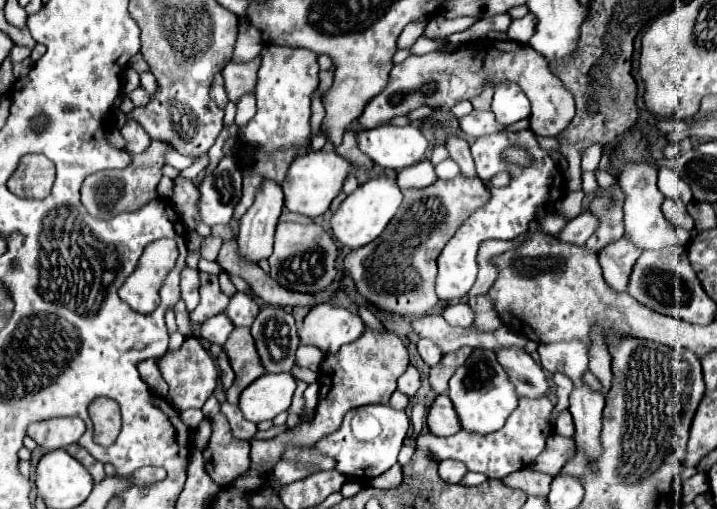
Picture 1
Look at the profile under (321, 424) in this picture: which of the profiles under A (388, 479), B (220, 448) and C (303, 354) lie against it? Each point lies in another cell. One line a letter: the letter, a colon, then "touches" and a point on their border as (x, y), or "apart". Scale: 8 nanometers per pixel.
A: apart
B: touches (249, 456)
C: touches (320, 362)

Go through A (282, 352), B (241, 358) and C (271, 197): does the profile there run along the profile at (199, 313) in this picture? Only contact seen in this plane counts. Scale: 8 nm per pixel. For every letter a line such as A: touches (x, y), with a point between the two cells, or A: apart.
A: apart
B: apart
C: apart

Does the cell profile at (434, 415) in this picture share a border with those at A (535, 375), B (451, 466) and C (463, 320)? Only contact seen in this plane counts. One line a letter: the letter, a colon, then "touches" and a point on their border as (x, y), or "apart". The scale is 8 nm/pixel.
A: apart
B: apart
C: apart

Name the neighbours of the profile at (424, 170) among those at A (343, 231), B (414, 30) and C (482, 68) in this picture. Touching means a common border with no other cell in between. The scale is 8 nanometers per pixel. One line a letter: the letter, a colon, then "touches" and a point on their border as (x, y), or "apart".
A: touches (397, 181)
B: apart
C: apart

